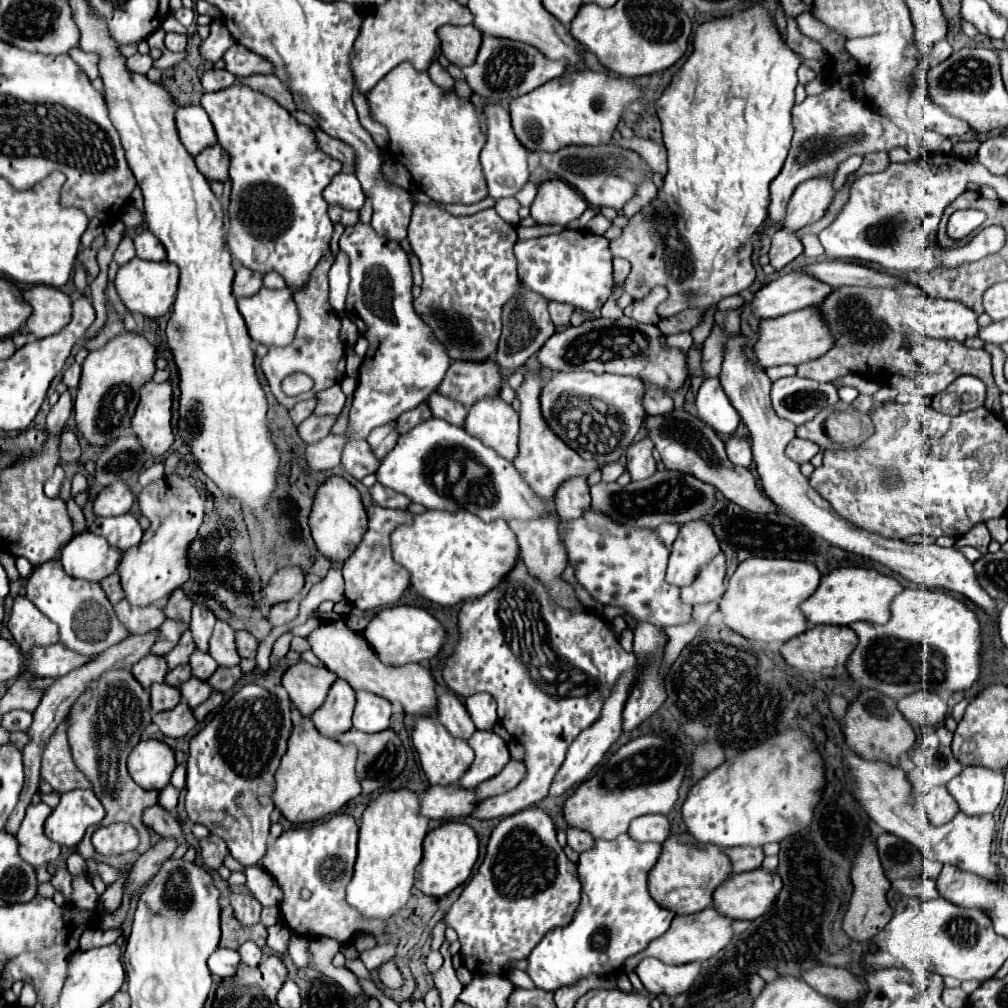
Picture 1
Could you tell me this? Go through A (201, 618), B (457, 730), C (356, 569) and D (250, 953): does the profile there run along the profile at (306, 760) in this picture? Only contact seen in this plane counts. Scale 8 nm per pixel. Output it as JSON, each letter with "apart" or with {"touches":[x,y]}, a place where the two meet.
{"A":"apart","B":"apart","C":"apart","D":"apart"}

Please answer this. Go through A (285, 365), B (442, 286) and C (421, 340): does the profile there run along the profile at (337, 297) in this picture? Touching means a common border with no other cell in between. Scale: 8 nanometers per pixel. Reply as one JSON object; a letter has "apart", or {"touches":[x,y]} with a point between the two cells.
{"A":{"touches":[328,290]},"B":"apart","C":{"touches":[349,277]}}

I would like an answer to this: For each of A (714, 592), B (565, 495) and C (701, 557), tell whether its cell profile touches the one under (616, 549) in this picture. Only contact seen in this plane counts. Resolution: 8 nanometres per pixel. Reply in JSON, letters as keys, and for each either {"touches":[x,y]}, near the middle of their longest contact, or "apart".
{"A":{"touches":[683,601]},"B":{"touches":[575,519]},"C":{"touches":[666,572]}}

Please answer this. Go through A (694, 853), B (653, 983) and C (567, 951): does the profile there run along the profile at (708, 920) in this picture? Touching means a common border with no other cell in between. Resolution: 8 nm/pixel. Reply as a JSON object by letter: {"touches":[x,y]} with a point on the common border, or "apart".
{"A":{"touches":[694,912]},"B":{"touches":[665,961]},"C":{"touches":[648,944]}}

